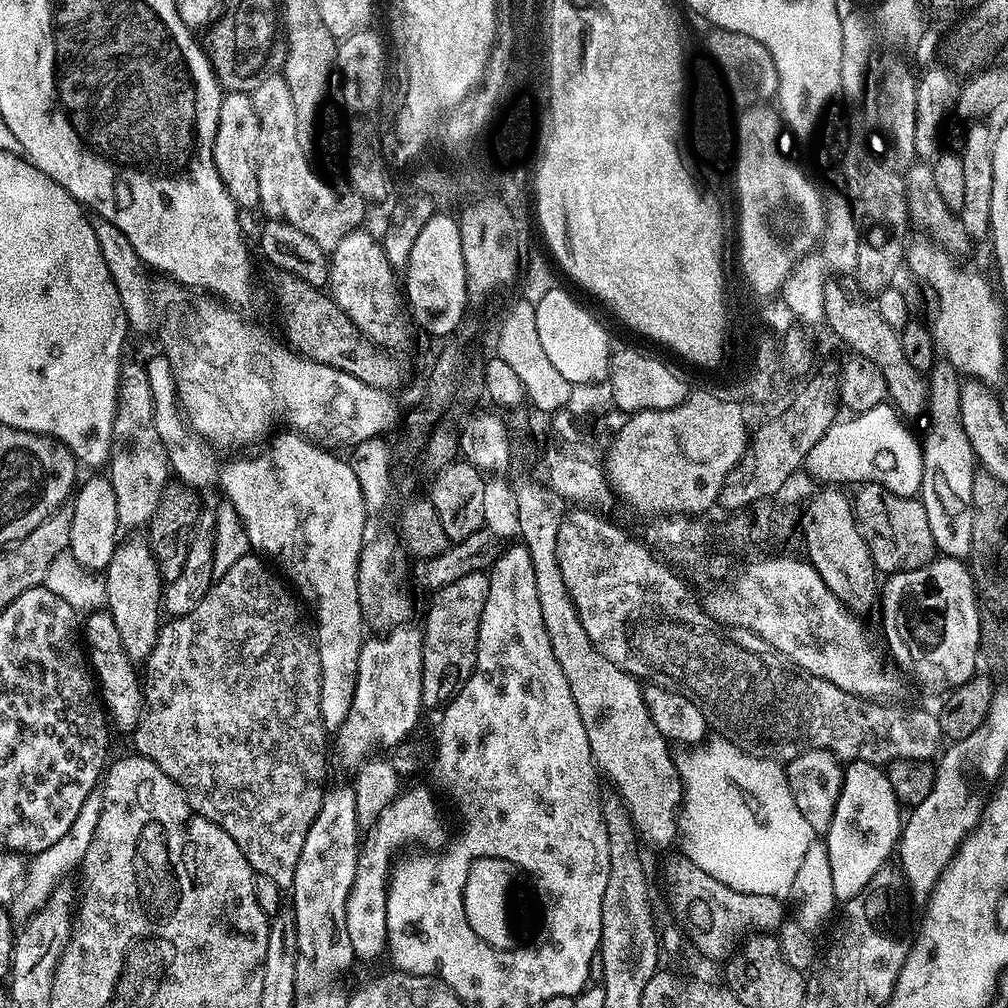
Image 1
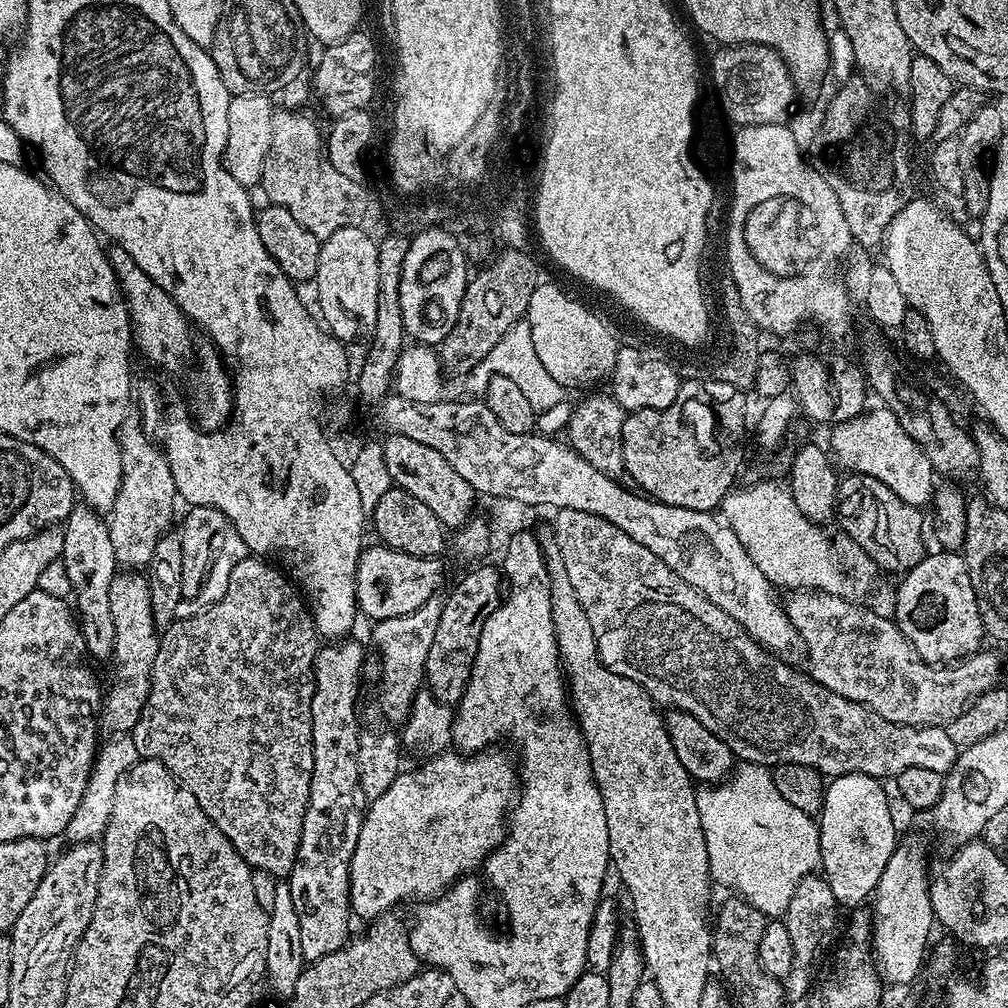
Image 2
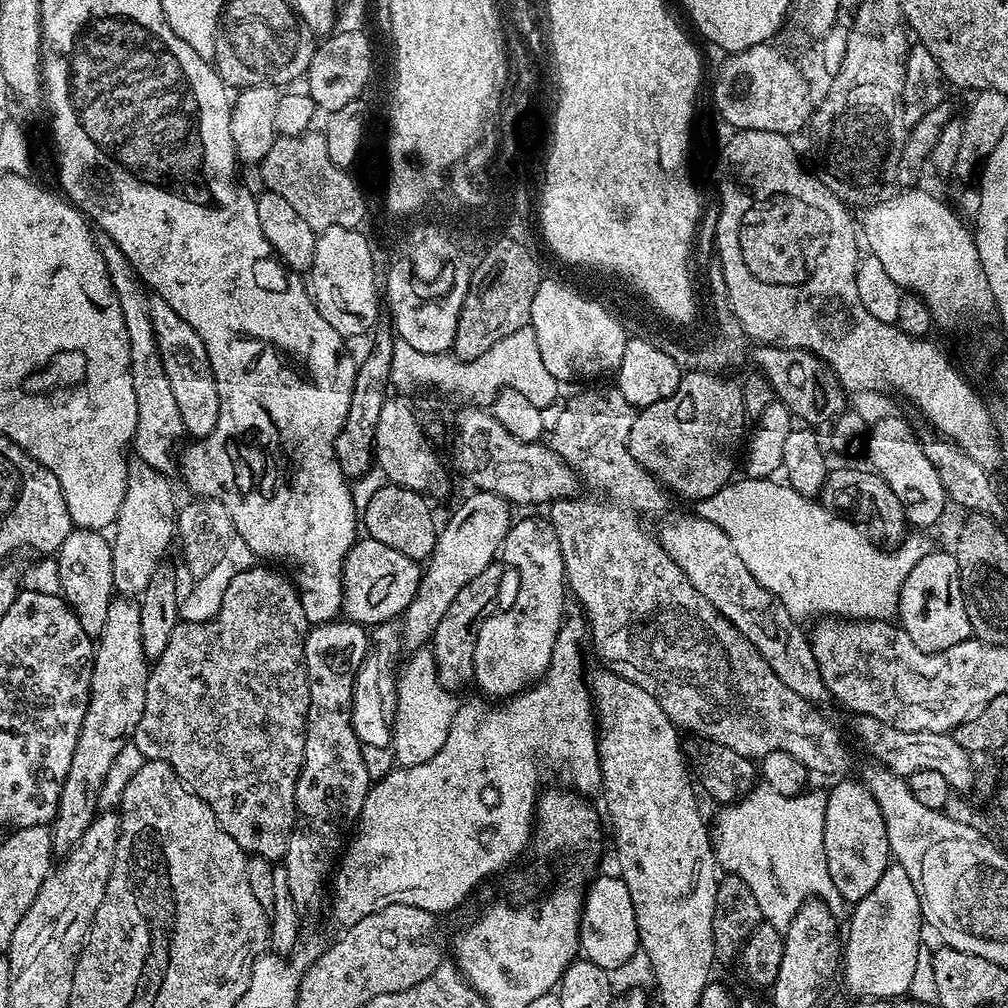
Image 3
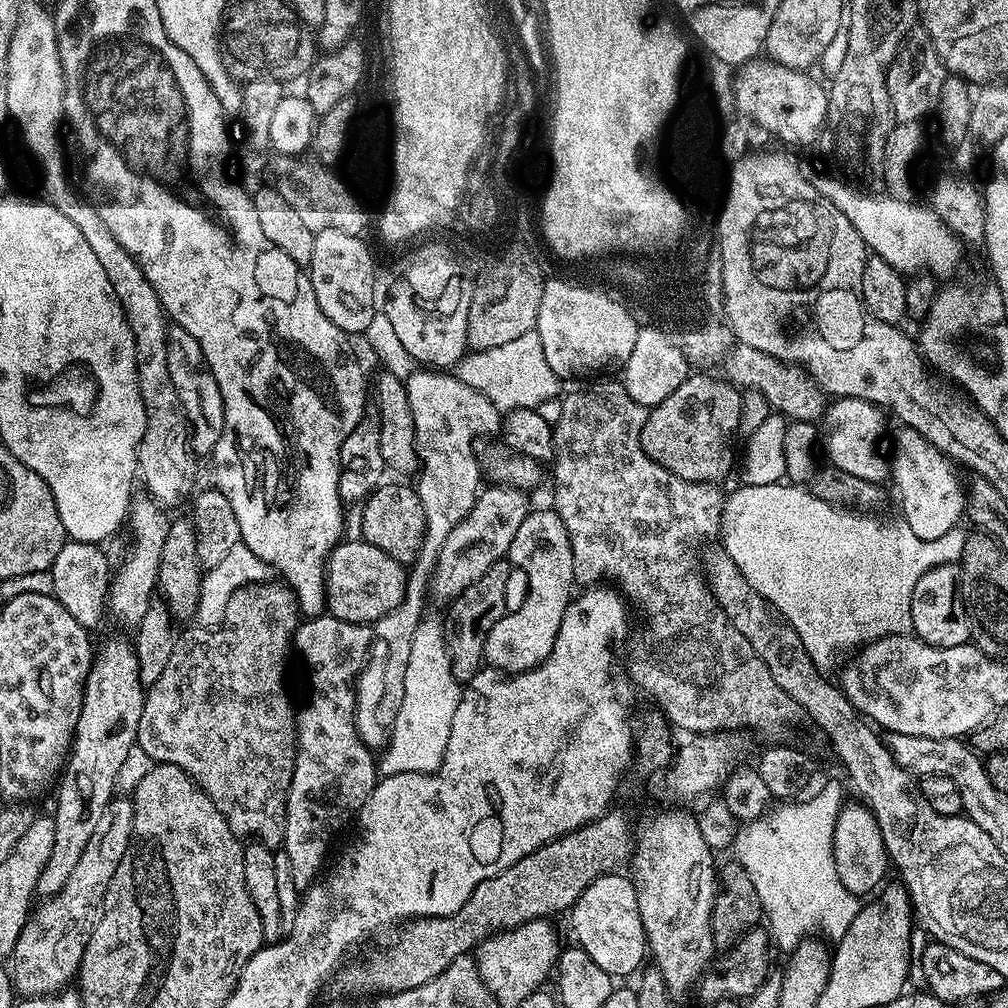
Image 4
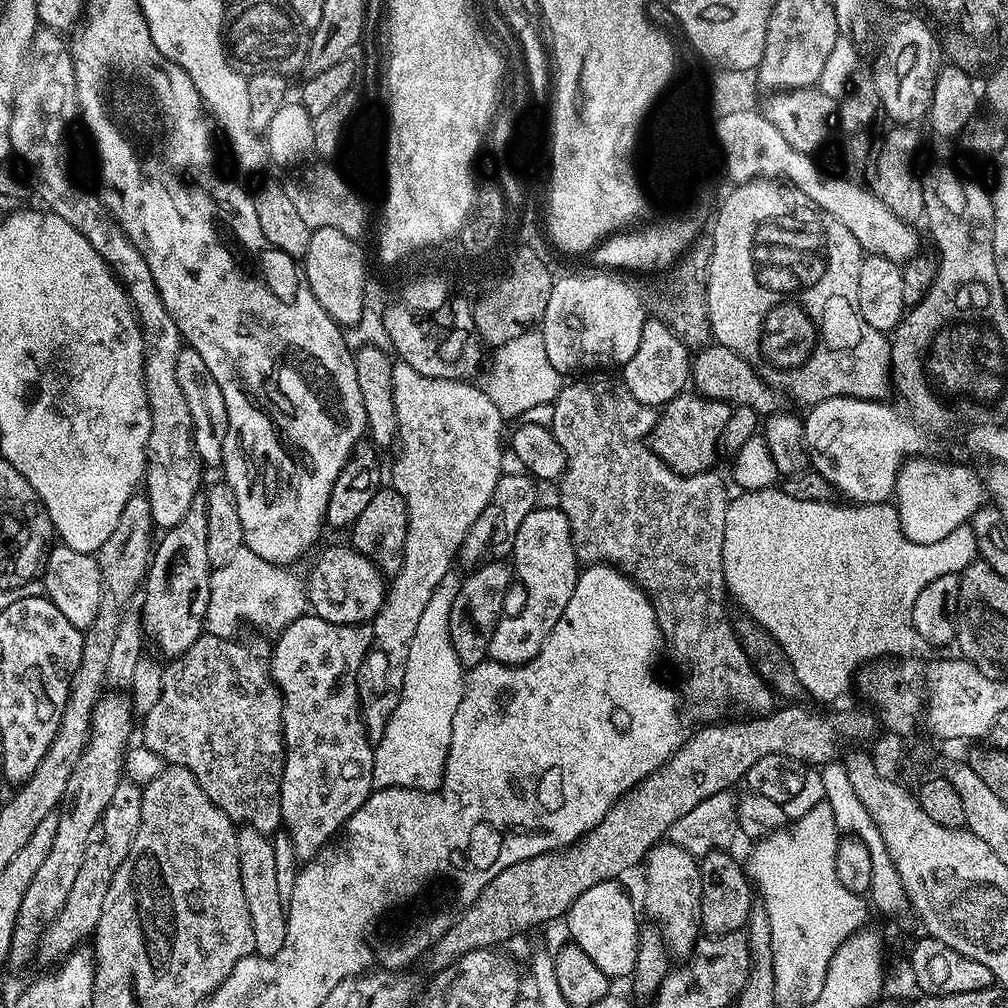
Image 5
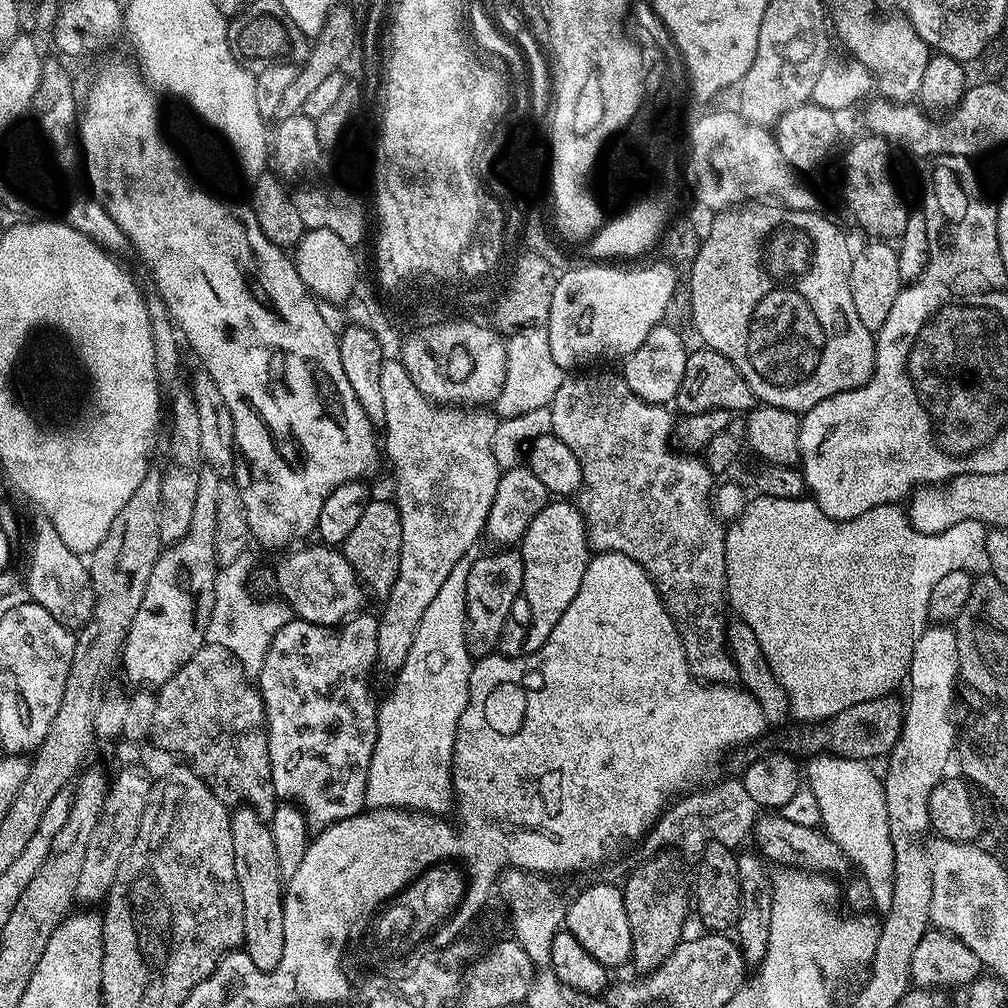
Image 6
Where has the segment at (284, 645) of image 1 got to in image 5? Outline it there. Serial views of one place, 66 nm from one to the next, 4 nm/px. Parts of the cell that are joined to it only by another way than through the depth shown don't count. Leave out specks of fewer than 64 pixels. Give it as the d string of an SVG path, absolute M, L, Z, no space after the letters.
M202 634L194 642L194 646L190 646L190 650L186 650L181 656L175 657L169 663L172 665L167 665L164 668L162 694L158 698L154 710L150 710L150 714L146 714L142 718L142 724L144 724L144 740L142 740L142 744L143 747L154 750L154 754L158 754L164 759L165 765L177 764L186 770L190 770L190 774L194 774L194 778L202 786L202 790L206 790L209 798L228 815L233 824L247 826L265 834L272 834L282 824L280 818L280 780L284 777L284 697L281 696L280 689L277 688L272 680L269 665L265 661L263 664L246 645L239 644L240 642L236 638L223 640L217 636Z

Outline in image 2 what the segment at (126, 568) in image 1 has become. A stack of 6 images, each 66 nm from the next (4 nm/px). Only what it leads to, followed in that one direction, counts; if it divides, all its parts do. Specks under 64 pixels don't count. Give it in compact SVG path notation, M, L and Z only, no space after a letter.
M120 570L110 582L110 614L114 614L114 650L110 661L112 685L107 685L106 695L98 717L98 724L108 734L128 734L142 714L142 706L150 694L150 678L154 670L154 658L158 658L158 646L161 635L154 622L154 610L150 610L150 586L147 575L136 570Z

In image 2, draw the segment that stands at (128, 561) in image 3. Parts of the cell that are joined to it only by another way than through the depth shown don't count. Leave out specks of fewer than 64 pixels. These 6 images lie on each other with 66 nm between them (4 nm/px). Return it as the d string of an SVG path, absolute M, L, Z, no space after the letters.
M137 413L124 416L116 437L121 455L122 482L115 496L115 506L110 510L108 533L117 563L124 568L142 568L152 560L154 547L169 529L176 500L178 504L178 490L168 460L162 450L149 441L149 433L144 431Z

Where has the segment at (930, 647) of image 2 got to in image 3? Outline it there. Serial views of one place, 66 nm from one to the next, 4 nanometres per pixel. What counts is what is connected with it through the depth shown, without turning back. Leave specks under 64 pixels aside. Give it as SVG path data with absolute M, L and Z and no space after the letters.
M927 551L910 570L900 591L898 624L910 634L923 652L941 652L973 635L972 623L966 614L964 591L960 585L960 571L955 555L948 552Z

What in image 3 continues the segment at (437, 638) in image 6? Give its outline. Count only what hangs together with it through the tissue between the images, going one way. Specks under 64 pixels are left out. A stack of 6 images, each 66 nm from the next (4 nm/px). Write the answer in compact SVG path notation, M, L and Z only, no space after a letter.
M431 647L415 649L409 656L412 657L405 662L404 673L399 673L396 682L396 714L390 724L392 755L402 768L418 766L442 750L458 707L457 697L445 690L438 678Z

